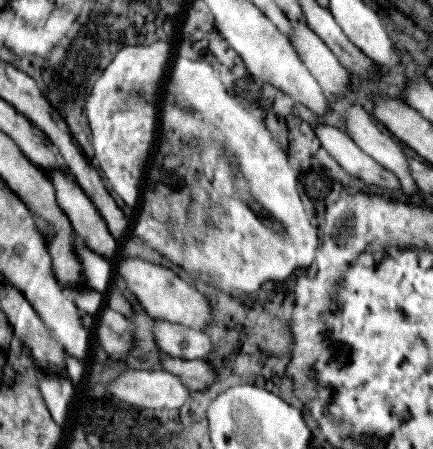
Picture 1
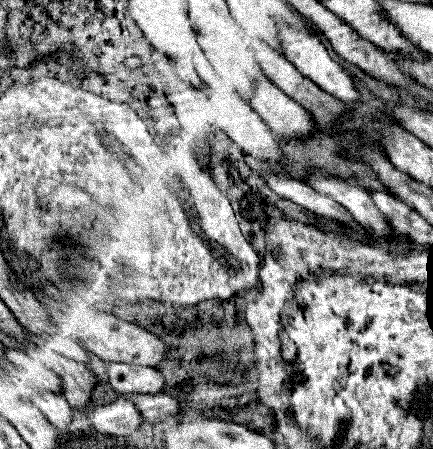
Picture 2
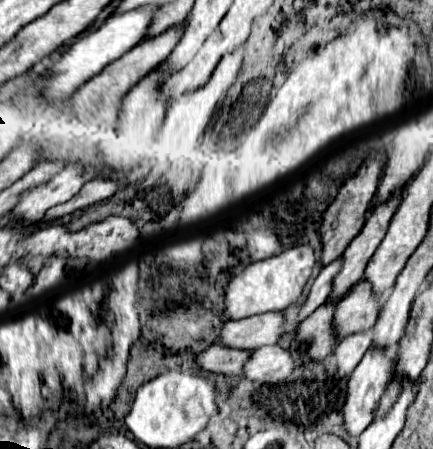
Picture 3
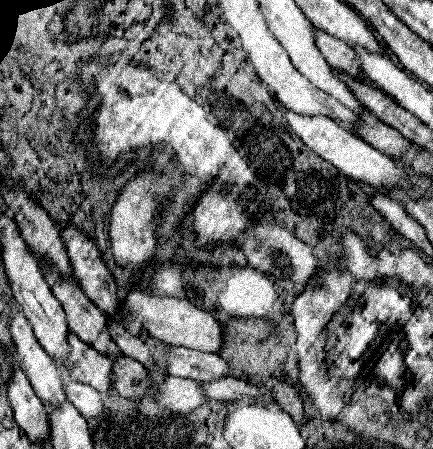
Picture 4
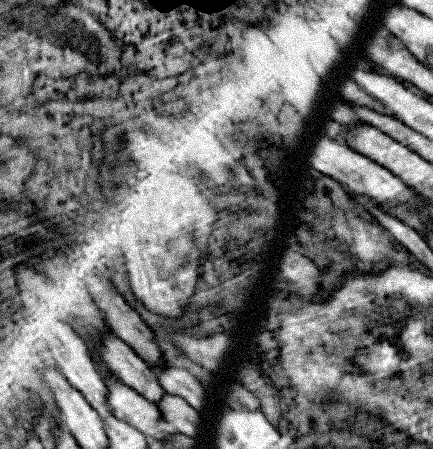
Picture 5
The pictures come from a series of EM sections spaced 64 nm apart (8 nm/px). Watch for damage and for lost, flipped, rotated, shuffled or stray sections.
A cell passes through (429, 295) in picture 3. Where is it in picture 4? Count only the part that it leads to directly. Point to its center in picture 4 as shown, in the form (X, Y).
(30, 413)

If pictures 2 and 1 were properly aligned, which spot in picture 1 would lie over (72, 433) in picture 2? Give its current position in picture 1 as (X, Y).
(111, 403)

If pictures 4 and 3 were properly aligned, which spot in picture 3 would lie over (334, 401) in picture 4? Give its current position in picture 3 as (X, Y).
(93, 362)

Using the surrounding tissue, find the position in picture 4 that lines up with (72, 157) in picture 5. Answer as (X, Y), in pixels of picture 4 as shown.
(74, 106)

